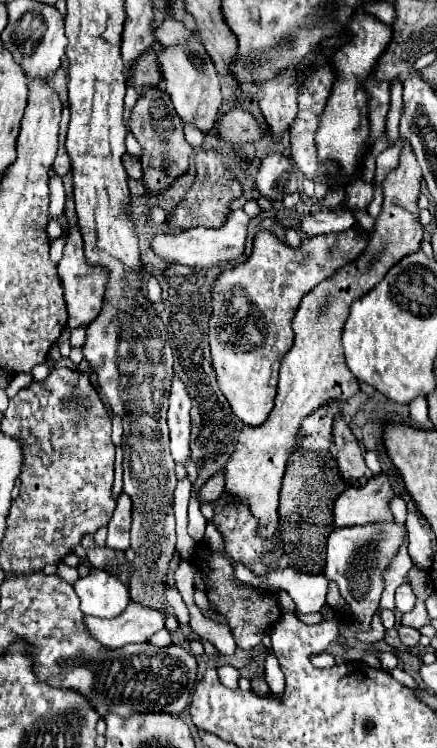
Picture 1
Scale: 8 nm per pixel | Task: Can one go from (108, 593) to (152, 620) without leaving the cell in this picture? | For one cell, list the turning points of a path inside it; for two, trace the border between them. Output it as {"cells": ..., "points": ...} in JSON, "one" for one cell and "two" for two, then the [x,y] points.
{"cells":"two","points":[[83,615],[97,616],[100,619],[113,619],[120,616],[121,612],[124,612],[130,603]]}

